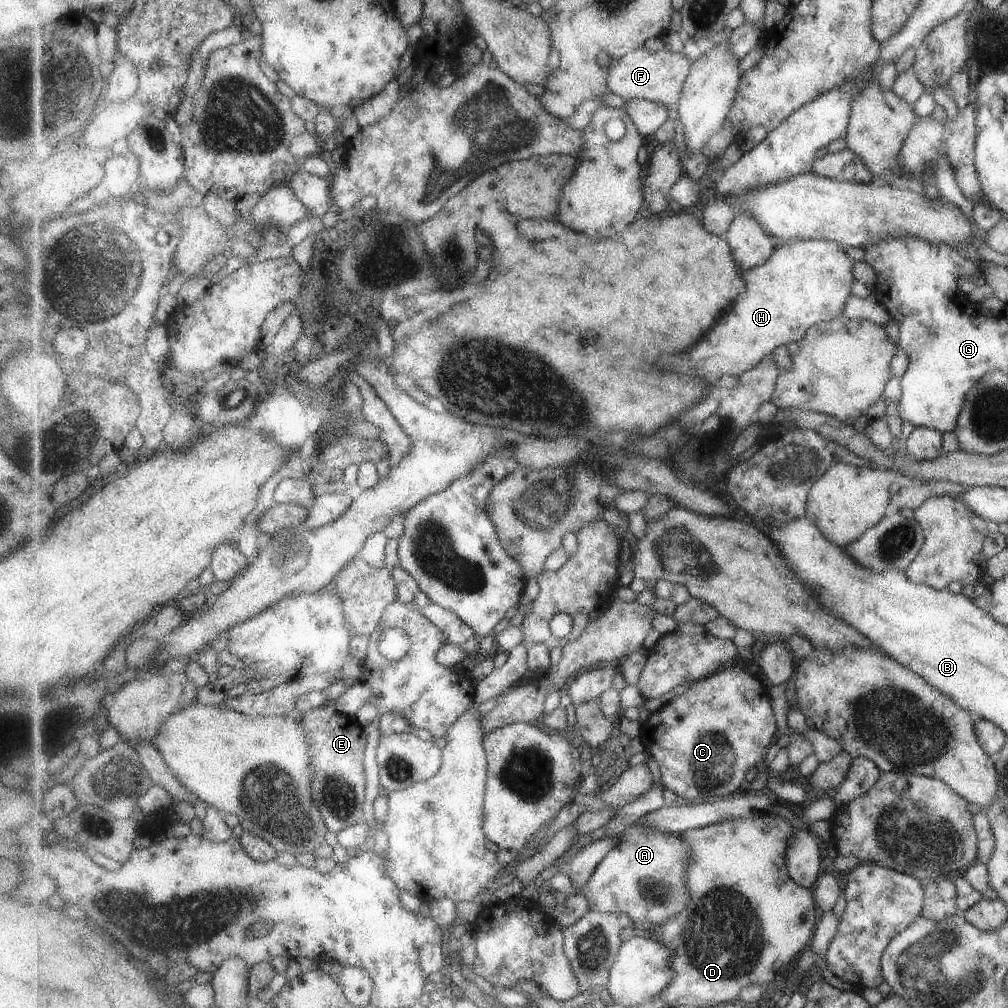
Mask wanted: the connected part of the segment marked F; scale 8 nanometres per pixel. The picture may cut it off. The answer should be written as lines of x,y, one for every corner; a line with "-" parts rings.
641,48
623,56
617,62
610,62
607,67
608,92
620,97
625,102
635,99
648,99
661,102
669,108
670,119
678,121
678,107
682,89
690,74
693,61
685,57
683,50
673,52
667,48
658,52
649,52

